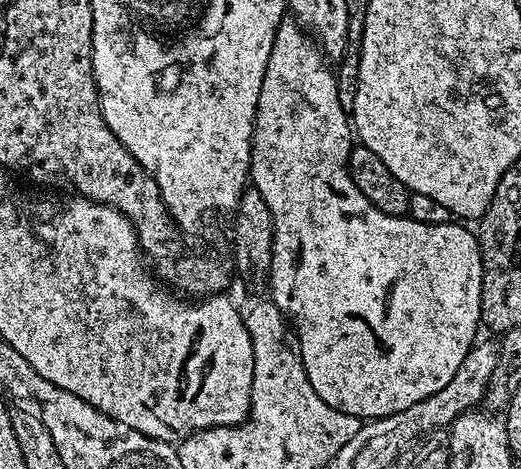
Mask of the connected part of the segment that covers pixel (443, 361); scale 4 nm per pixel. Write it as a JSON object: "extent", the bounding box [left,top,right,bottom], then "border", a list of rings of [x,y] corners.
{"extent":[250,19,482,421],"border":[[[283,19],[272,42],[272,54],[268,54],[268,66],[264,70],[254,115],[254,136],[250,139],[250,180],[253,187],[264,194],[268,210],[272,210],[274,241],[268,296],[281,310],[298,337],[302,359],[306,361],[308,382],[314,393],[328,402],[328,406],[367,421],[374,420],[377,416],[408,410],[408,406],[420,402],[420,398],[428,398],[428,394],[436,394],[436,390],[448,386],[452,374],[460,370],[464,358],[479,339],[478,328],[482,324],[482,254],[478,250],[477,235],[471,229],[469,232],[468,229],[461,228],[466,227],[461,223],[425,224],[411,220],[409,215],[389,216],[376,210],[376,206],[372,206],[372,202],[368,202],[368,198],[364,198],[364,194],[356,190],[356,182],[352,182],[350,173],[352,120],[344,106],[340,106],[340,94],[336,90],[334,78],[335,73],[314,37],[297,20]]]}

